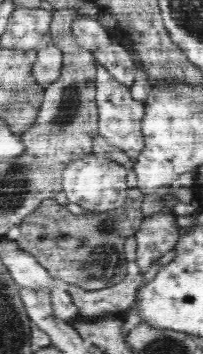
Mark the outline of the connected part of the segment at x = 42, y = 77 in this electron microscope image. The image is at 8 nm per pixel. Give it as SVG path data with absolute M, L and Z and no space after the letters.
M44 42L36 49L37 54L30 68L30 74L44 89L53 84L61 76L63 66L62 51L53 42Z

